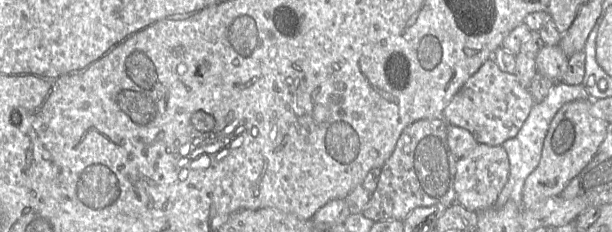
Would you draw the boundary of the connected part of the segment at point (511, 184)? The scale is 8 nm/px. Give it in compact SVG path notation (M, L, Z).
M562 81L555 83L543 101L533 105L518 134L502 144L509 157L510 174L508 182L497 199L495 208L501 208L509 200L521 205L525 181L540 163L544 140L554 116L566 103L576 100L588 100L589 98L591 96L583 84L568 85Z

